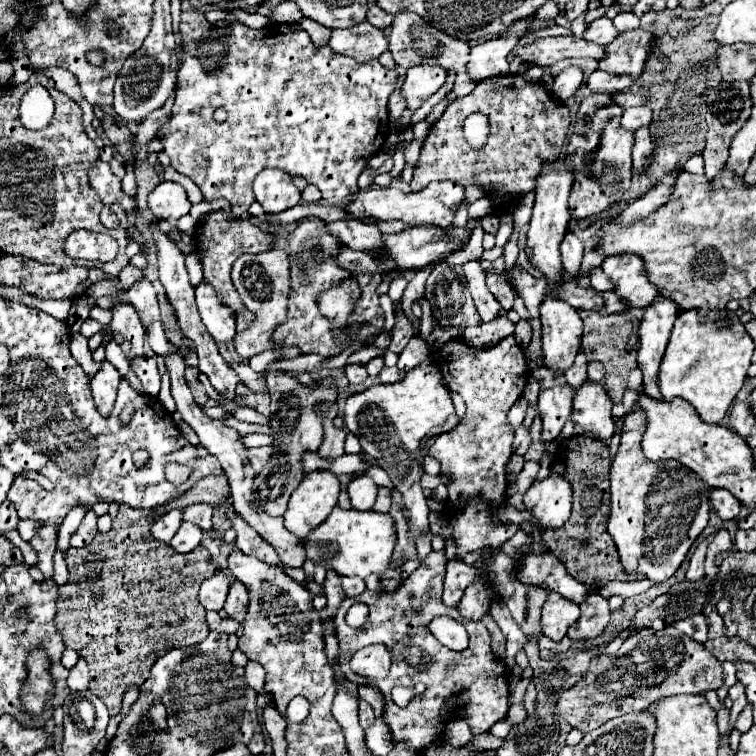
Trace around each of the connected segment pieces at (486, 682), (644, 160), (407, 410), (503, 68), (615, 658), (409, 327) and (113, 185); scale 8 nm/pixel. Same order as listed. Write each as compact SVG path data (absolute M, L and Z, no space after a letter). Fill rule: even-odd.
M431 552L421 566L407 578L403 580L403 584L393 590L393 592L371 592L365 590L359 596L353 598L345 598L337 610L337 614L333 616L333 624L337 630L337 640L339 640L339 660L341 660L341 670L345 676L351 676L349 670L349 658L363 646L369 644L385 644L391 652L391 672L387 678L383 680L375 680L375 682L365 682L363 678L355 680L357 684L371 684L375 688L379 688L385 696L385 722L389 724L391 732L393 732L393 740L407 740L409 746L413 750L425 750L431 742L435 742L441 732L441 708L445 704L445 700L453 694L459 694L457 706L465 708L469 712L461 714L469 728L471 734L481 734L487 732L495 722L503 720L507 716L507 678L509 678L509 670L505 668L505 664L493 656L489 642L491 636L485 628L483 622L471 622L461 618L461 614L457 612L457 608L449 608L441 602L441 592L443 592L443 578L445 578L445 552ZM355 602L365 602L369 606L369 618L361 628L351 628L345 624L345 614L349 610L351 604ZM435 616L451 616L455 620L459 620L469 634L469 646L461 652L449 650L447 646L443 646L427 628L427 624L435 618ZM423 682L425 684L425 692L417 694L411 698L411 702L401 708L401 706L391 706L391 690L395 686L405 686L405 688L413 688L415 684Z
M649 128L635 130L635 146L633 146L633 168L643 170L649 164L649 156L653 150L653 142L649 136Z
M427 358L423 360L423 364L409 370L405 378L395 384L375 384L363 392L351 394L345 400L343 420L347 430L359 438L361 450L371 458L375 458L377 466L387 470L393 486L403 494L403 504L409 512L407 520L409 540L415 542L417 538L429 534L431 510L419 486L419 478L423 474L421 444L429 436L449 432L459 422L459 418L455 416L451 394L443 384L437 362Z
M531 18L519 20L519 24L513 24L507 30L507 34L473 46L473 50L469 54L471 60L467 64L467 72L469 72L471 80L479 82L489 76L495 76L495 74L509 74L507 56L509 56L511 48L515 46L515 42L523 36L523 32L529 26L531 26Z
M665 626L657 634L643 634L643 638L637 632L637 638L635 634L629 636L615 654L601 654L595 658L573 688L559 692L555 716L565 718L573 728L587 734L611 718L645 710L663 696L703 694L707 690L719 690L723 684L721 662L701 642L673 626Z
M397 308L395 310L395 326L391 328L389 336L391 336L391 344L389 344L389 350L391 352L401 352L407 346L409 338L413 336L413 324L405 316L403 308Z
M99 160L89 170L89 180L91 180L91 186L97 190L97 194L101 196L103 202L109 202L109 204L119 203L127 213L134 210L135 199L122 192L121 179L112 173L107 162Z

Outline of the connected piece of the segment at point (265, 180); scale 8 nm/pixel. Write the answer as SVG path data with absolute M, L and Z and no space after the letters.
M265 168L255 176L253 192L265 212L283 212L301 200L301 192L293 180L279 168Z

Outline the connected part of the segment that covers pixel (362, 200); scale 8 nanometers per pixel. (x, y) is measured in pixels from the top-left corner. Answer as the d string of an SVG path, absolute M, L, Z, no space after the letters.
M431 182L427 188L419 192L403 192L397 188L371 186L369 190L359 190L357 198L345 208L345 212L349 212L355 218L373 216L377 220L403 220L407 226L433 224L445 228L453 222L453 214L461 200L463 200L463 186L453 182Z

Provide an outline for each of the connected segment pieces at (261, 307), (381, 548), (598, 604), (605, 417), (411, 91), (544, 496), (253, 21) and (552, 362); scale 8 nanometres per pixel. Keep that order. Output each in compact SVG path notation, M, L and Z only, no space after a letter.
M273 248L269 252L261 252L255 256L243 254L235 260L233 270L231 270L231 278L233 284L243 300L243 304L255 314L255 322L251 324L251 328L247 328L241 334L235 334L233 344L235 350L241 358L251 358L261 354L263 350L277 350L281 354L279 362L291 362L295 358L301 356L299 348L289 346L289 344L279 344L277 340L271 340L271 332L275 332L275 328L279 324L283 324L283 320L287 320L287 300L289 300L289 292L291 292L291 284L289 284L289 254L281 248Z
M335 506L333 512L327 516L327 520L321 522L315 530L311 530L307 538L303 538L301 542L307 560L311 560L315 566L335 570L343 576L365 578L369 574L377 574L381 578L381 574L391 562L391 552L397 536L395 532L397 528L389 514L381 514L375 510L367 510L367 512L343 510Z
M591 594L579 606L581 606L581 616L569 628L567 636L571 640L587 640L587 638L599 636L603 632L603 628L609 624L607 600L599 594Z
M587 382L573 396L571 420L581 426L583 434L589 434L601 442L609 442L615 432L611 406L613 404L601 384Z
M415 66L407 70L407 78L401 86L401 96L407 102L407 110L415 112L421 104L431 98L447 78L447 70L441 66Z
M549 474L527 490L525 510L539 520L541 530L561 528L571 516L571 486L559 474Z
M241 8L233 10L233 16L235 16L239 22L243 22L245 26L249 26L249 28L261 28L261 26L267 26L267 24L269 24L269 18L267 18L267 16L251 14L251 12L245 12L245 10L241 10Z
M545 298L541 304L541 324L545 366L553 372L565 372L579 354L583 322L573 306Z

